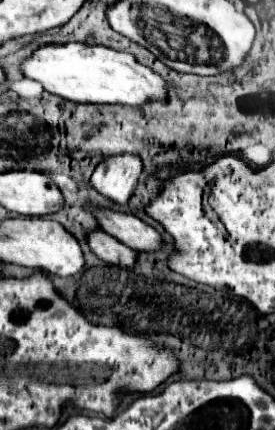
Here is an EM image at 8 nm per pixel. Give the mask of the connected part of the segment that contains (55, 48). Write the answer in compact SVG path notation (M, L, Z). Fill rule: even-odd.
M64 43L44 45L22 63L22 73L44 85L48 93L76 101L76 103L110 103L142 107L152 101L168 99L168 81L142 65L132 53L116 51L102 45Z

